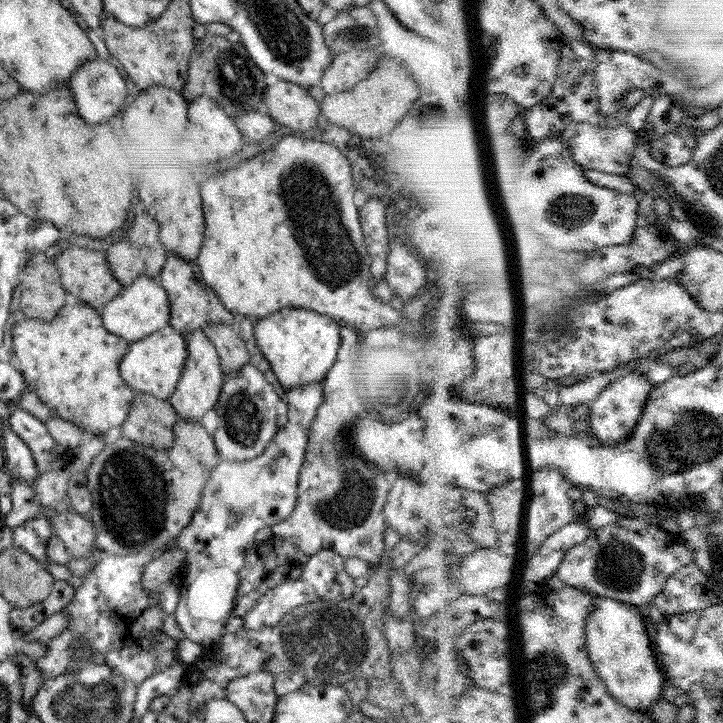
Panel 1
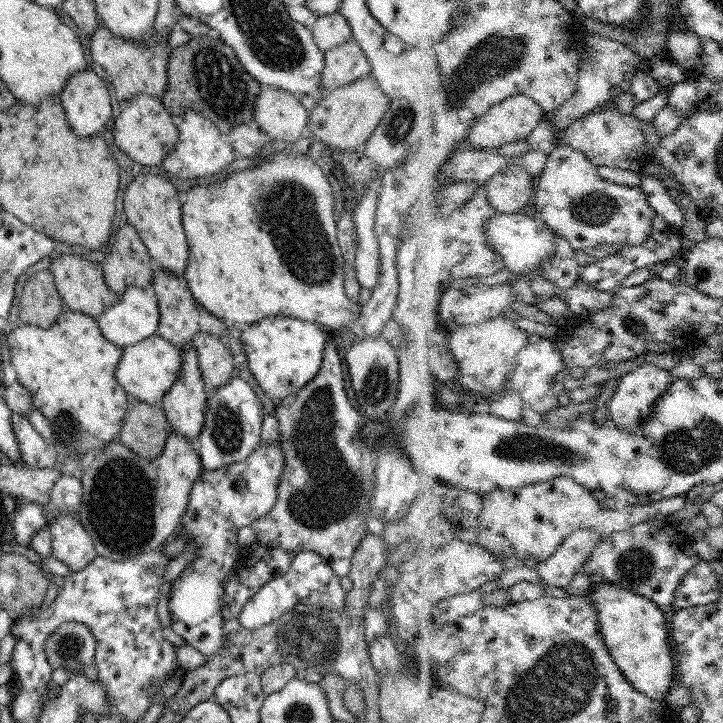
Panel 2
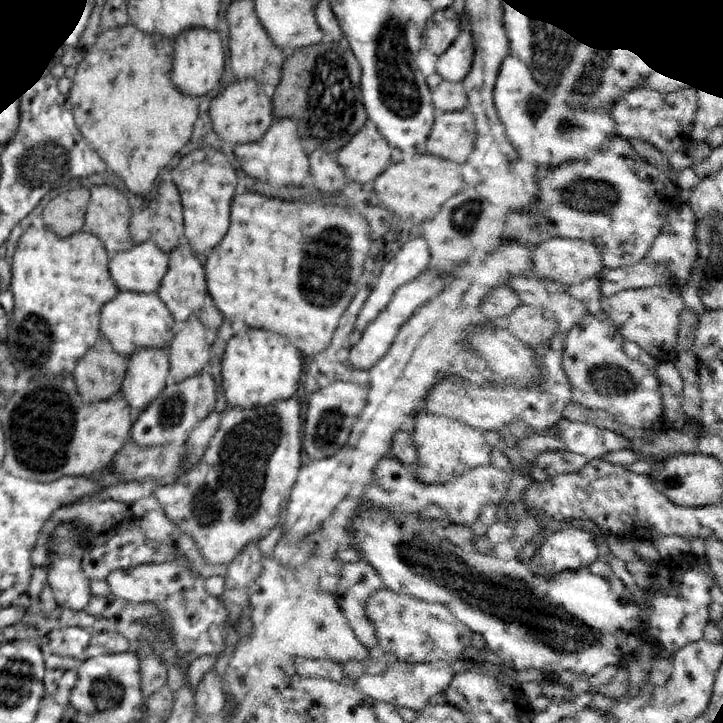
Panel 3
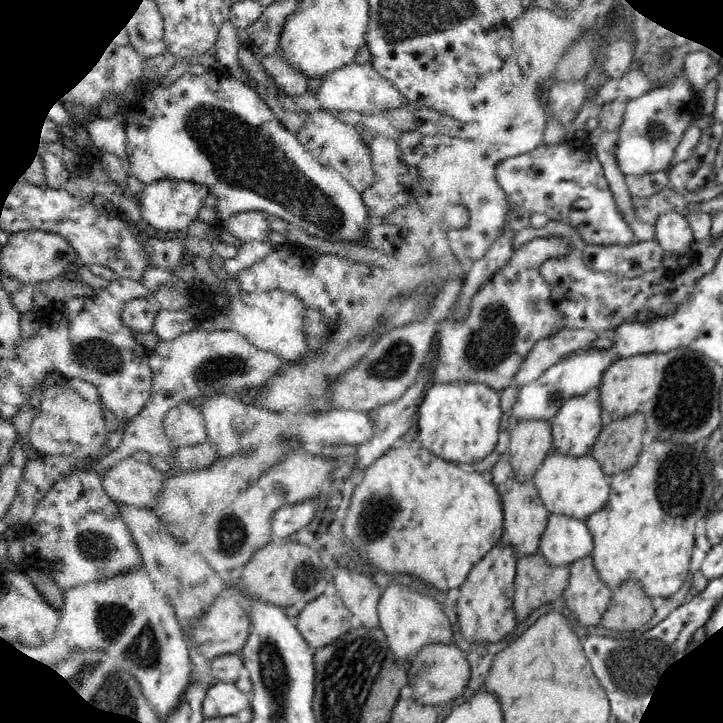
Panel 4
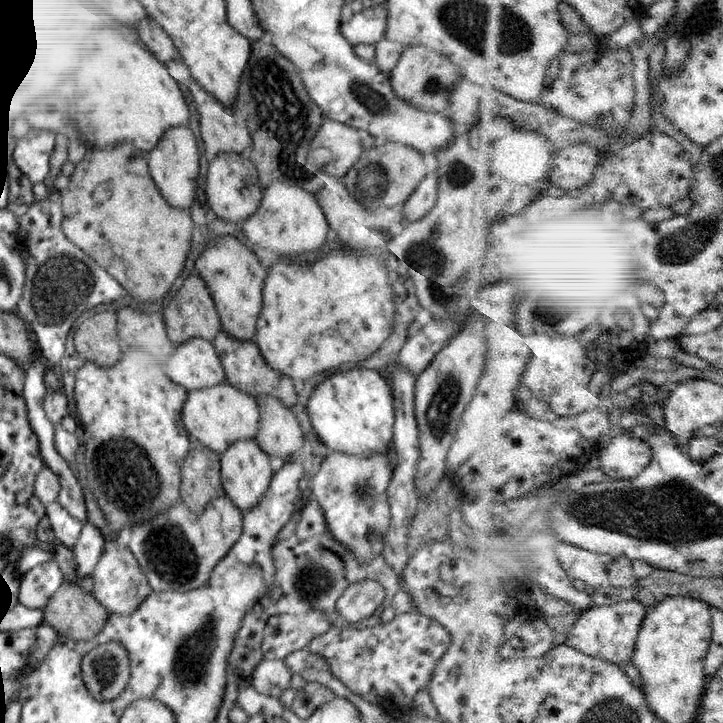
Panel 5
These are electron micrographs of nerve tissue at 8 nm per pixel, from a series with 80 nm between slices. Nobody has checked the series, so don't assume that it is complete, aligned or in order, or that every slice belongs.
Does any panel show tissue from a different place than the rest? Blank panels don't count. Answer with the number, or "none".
none

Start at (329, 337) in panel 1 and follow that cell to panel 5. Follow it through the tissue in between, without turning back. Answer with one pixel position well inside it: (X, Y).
(353, 412)

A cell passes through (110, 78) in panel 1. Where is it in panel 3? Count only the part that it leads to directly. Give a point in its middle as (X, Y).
(197, 66)

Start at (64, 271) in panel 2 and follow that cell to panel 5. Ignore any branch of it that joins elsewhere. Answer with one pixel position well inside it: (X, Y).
(140, 331)

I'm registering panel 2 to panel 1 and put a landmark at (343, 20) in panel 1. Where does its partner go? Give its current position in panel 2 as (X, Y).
(325, 21)

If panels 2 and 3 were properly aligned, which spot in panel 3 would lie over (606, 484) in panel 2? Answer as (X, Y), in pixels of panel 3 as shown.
(491, 627)

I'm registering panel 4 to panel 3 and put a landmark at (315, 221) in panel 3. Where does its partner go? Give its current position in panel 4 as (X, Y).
(377, 565)

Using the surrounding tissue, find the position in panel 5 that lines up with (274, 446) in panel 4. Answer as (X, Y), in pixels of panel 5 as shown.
(469, 266)

